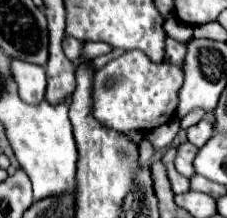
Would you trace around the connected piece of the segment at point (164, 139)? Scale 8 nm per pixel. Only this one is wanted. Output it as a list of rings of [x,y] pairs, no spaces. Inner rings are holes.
[[[174,117],[170,123],[166,123],[162,127],[156,127],[148,137],[154,143],[154,147],[160,151],[160,149],[166,149],[172,143],[172,139],[176,137],[178,131],[180,131],[180,119]]]

